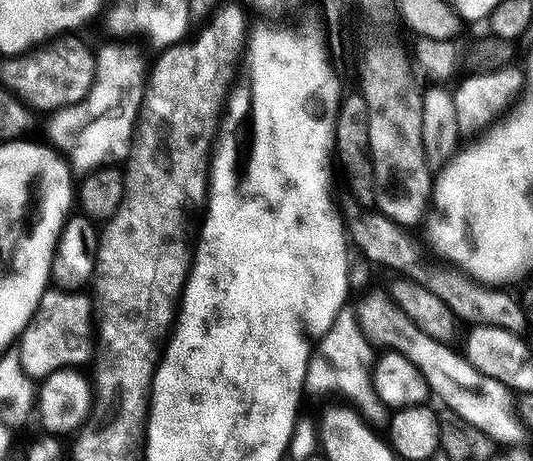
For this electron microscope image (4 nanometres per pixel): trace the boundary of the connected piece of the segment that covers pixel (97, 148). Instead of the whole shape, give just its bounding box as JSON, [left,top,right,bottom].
[44,42,147,173]

